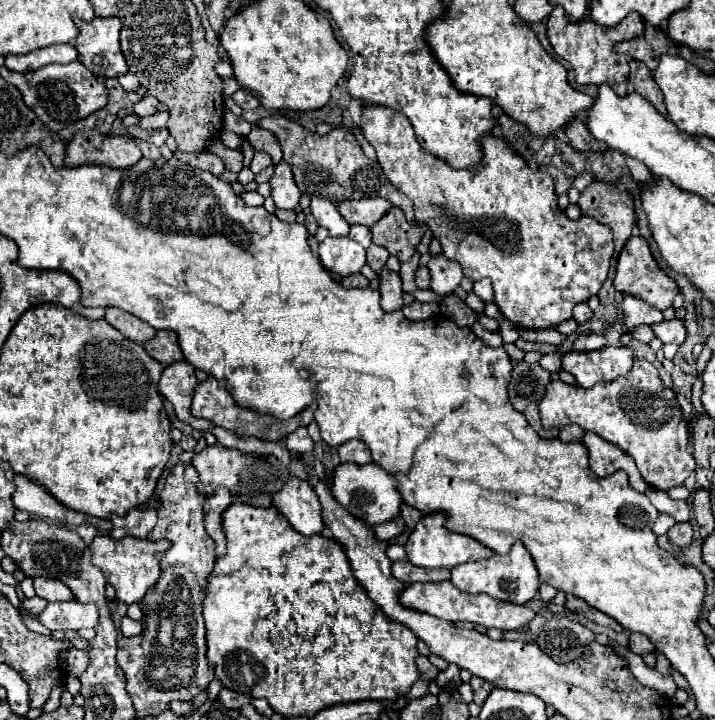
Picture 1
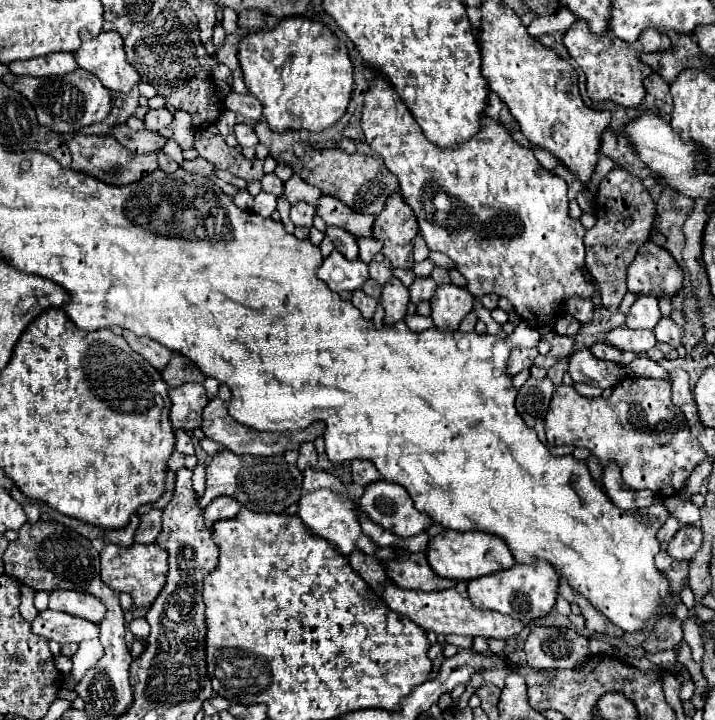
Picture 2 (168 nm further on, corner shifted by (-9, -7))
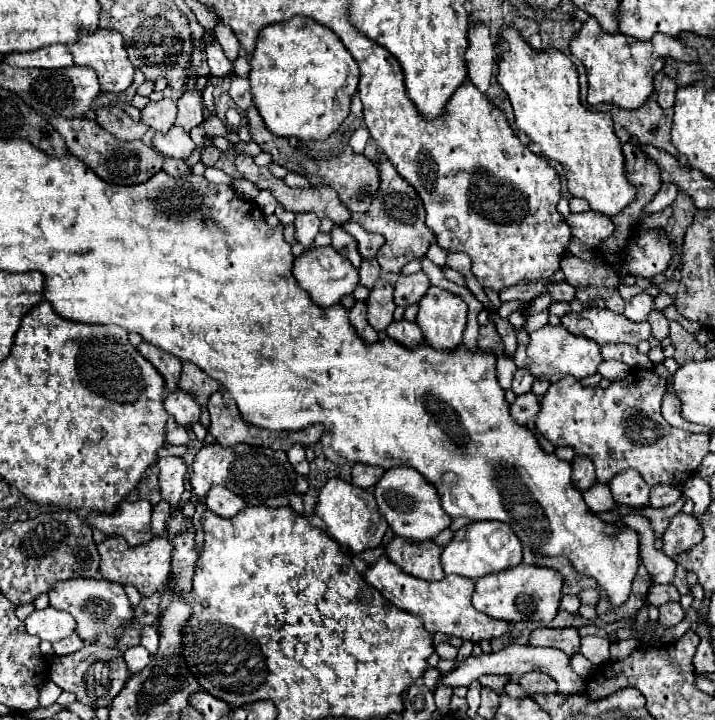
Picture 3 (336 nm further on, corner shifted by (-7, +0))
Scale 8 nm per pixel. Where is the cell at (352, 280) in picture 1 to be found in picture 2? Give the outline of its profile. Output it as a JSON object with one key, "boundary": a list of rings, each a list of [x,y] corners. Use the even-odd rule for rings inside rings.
{"boundary":[[[361,289],[359,291],[355,291],[353,293],[353,299],[351,299],[351,303],[363,313],[363,317],[367,317],[367,319],[371,319],[373,317],[373,313],[375,313],[375,307],[377,307],[377,299],[373,299],[371,295],[367,295],[367,293],[363,293]]]}

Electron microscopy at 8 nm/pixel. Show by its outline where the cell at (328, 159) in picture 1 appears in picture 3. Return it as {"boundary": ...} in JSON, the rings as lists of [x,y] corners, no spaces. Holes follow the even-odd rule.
{"boundary":[[[255,106],[247,108],[247,118],[249,118],[249,130],[251,130],[251,140],[257,142],[261,146],[263,152],[269,152],[273,156],[273,162],[279,166],[285,166],[289,172],[297,172],[299,176],[307,178],[311,182],[311,186],[329,186],[333,188],[341,202],[349,208],[351,214],[363,214],[369,204],[371,198],[375,194],[375,190],[379,188],[379,176],[377,176],[377,164],[373,160],[367,160],[363,154],[355,154],[351,148],[347,148],[343,154],[339,154],[337,158],[331,160],[311,160],[307,156],[303,156],[301,152],[297,152],[295,148],[289,146],[287,138],[279,138],[267,132],[259,112]]]}

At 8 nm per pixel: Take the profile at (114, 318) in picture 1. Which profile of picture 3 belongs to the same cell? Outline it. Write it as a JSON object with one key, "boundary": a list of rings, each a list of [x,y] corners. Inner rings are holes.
{"boundary":[[[143,342],[143,344],[139,346],[139,352],[159,370],[159,374],[161,374],[163,380],[165,380],[165,388],[167,388],[169,392],[177,390],[177,380],[179,380],[179,376],[181,376],[181,368],[183,368],[181,360],[177,360],[177,358],[171,356],[171,354],[165,354],[163,350],[159,350],[157,346],[147,344],[147,342]]]}

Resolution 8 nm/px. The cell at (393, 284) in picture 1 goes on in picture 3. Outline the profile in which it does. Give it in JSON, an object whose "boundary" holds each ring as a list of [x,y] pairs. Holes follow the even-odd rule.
{"boundary":[[[377,280],[371,288],[371,294],[367,298],[367,320],[369,326],[377,332],[383,332],[393,322],[393,286],[385,280]]]}

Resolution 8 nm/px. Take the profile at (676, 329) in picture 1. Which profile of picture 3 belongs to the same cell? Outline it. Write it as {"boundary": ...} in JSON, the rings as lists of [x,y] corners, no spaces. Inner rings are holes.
{"boundary":[[[653,310],[647,318],[647,322],[653,328],[653,338],[657,340],[665,340],[669,336],[669,320],[663,316],[661,310]]]}

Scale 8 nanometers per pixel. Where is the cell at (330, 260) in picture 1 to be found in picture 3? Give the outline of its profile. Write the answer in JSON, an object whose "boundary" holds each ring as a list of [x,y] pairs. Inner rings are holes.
{"boundary":[[[311,246],[301,256],[297,256],[293,262],[293,276],[295,276],[297,284],[301,284],[301,288],[305,292],[309,292],[311,300],[321,308],[339,304],[343,300],[343,296],[351,294],[359,282],[357,268],[353,268],[353,264],[349,264],[347,258],[337,254],[337,250],[333,246]]]}

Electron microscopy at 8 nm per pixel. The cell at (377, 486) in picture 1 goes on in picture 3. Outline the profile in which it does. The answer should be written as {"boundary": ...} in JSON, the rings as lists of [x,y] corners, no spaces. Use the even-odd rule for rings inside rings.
{"boundary":[[[409,466],[389,468],[383,474],[383,478],[377,482],[373,494],[377,498],[381,514],[387,518],[391,530],[397,536],[403,536],[409,540],[433,540],[439,532],[449,528],[453,522],[453,518],[443,512],[441,500],[433,484],[429,484],[415,468],[409,468]]]}

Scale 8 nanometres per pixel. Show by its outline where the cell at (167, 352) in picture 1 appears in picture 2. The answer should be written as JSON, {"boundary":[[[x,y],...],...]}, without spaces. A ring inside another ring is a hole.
{"boundary":[[[179,353],[171,355],[171,363],[161,371],[161,375],[169,387],[179,387],[189,381],[201,383],[205,379],[205,375],[187,357],[183,357]]]}

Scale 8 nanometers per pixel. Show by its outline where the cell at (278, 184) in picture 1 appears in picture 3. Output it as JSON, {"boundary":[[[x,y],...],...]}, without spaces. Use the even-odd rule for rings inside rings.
{"boundary":[[[313,212],[297,214],[297,218],[295,218],[295,238],[297,238],[297,242],[305,248],[313,246],[313,240],[319,234],[319,224],[321,224],[321,220]]]}

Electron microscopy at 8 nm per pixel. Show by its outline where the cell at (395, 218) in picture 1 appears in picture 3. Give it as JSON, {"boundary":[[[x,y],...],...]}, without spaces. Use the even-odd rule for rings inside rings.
{"boundary":[[[383,158],[377,162],[377,166],[379,166],[379,188],[373,196],[369,210],[363,214],[361,224],[369,232],[385,236],[385,244],[377,254],[377,262],[385,272],[399,274],[407,262],[425,256],[427,248],[435,240],[435,234],[425,224],[425,208],[421,198],[417,196],[417,190],[409,186],[409,182],[403,176],[399,176],[399,172],[393,168],[393,164],[389,164],[389,160]]]}

